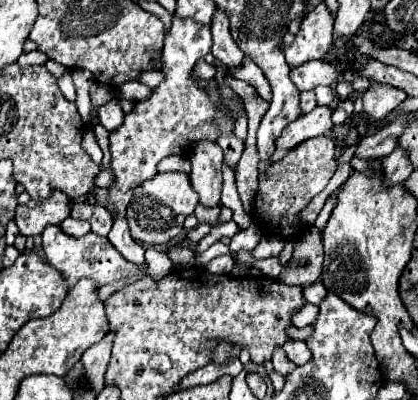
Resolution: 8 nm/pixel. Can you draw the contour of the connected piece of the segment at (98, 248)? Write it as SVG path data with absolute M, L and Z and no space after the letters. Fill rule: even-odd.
M49 225L43 231L43 251L45 251L47 263L61 273L61 277L65 279L69 289L79 279L91 279L95 285L123 281L123 279L139 275L147 267L147 263L141 263L139 267L135 267L135 263L127 263L127 259L123 259L119 255L119 251L115 251L115 247L111 247L107 237L101 237L95 233L87 233L83 237L69 237L57 225Z

